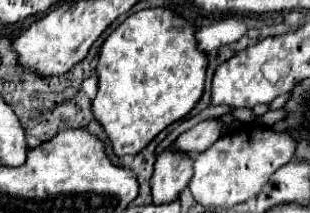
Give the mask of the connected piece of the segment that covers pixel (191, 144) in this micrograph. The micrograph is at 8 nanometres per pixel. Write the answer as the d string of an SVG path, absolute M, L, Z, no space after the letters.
M205 120L193 126L191 130L179 134L175 146L185 148L185 152L205 152L209 146L215 144L219 136L221 136L221 122Z

